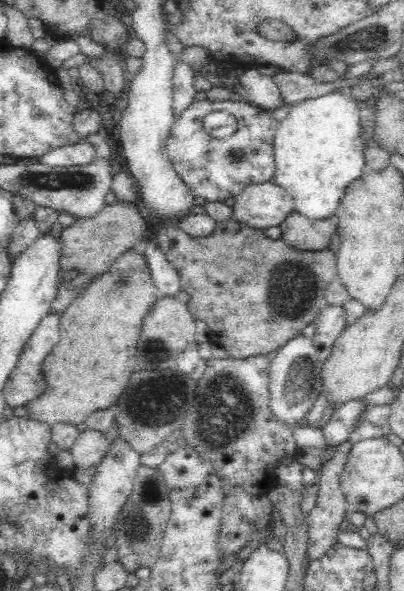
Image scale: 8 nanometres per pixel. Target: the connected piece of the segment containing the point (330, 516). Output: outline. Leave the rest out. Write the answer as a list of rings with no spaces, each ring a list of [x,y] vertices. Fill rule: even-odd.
[[[363,401],[363,403],[367,406],[366,409],[362,409],[360,417],[358,417],[358,419],[353,423],[353,435],[350,439],[346,439],[346,441],[342,441],[342,443],[338,443],[336,447],[333,447],[334,453],[332,453],[332,456],[330,456],[321,467],[322,476],[317,496],[317,503],[314,509],[305,516],[307,526],[307,546],[305,554],[308,561],[314,561],[319,557],[326,555],[326,552],[334,544],[338,543],[337,535],[340,530],[340,525],[342,522],[346,521],[346,514],[349,511],[349,508],[340,485],[340,476],[342,475],[348,457],[350,456],[353,443],[357,441],[357,435],[360,433],[360,425],[366,420],[367,414],[369,413],[368,409],[374,406],[368,404],[366,401]]]

